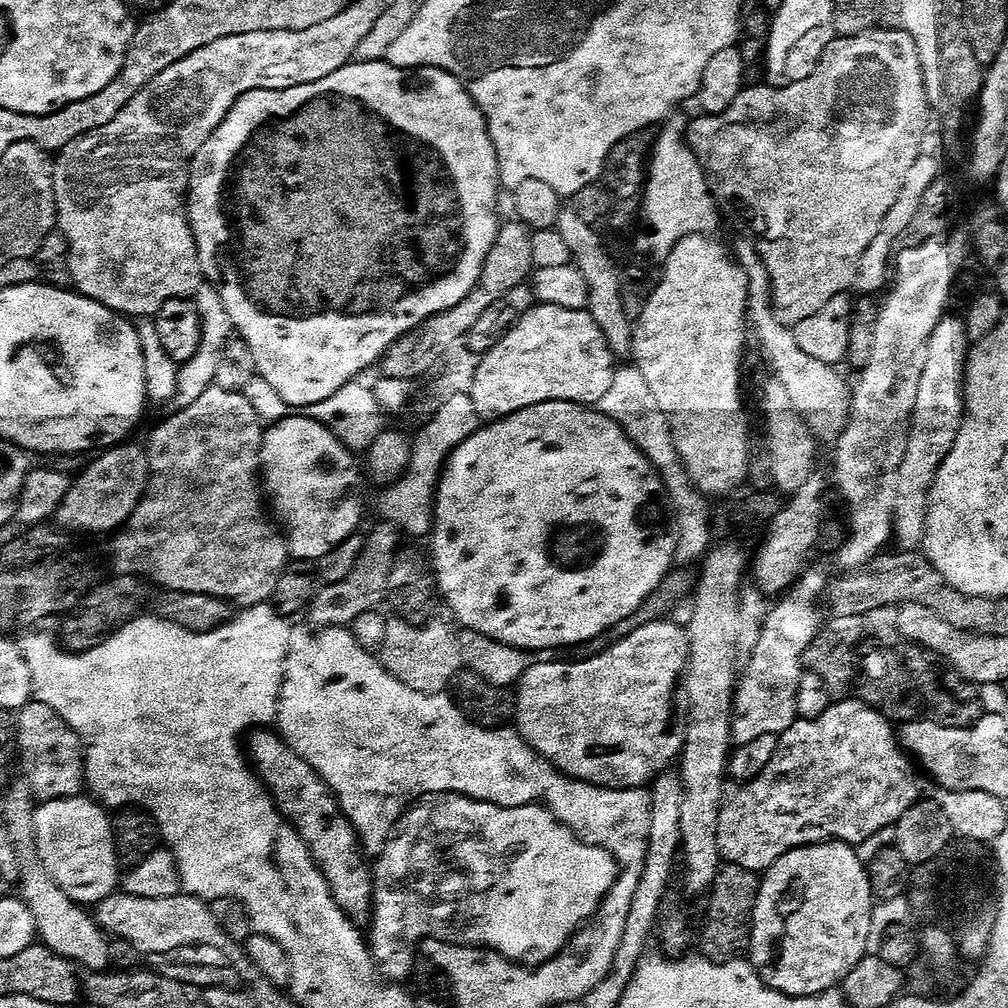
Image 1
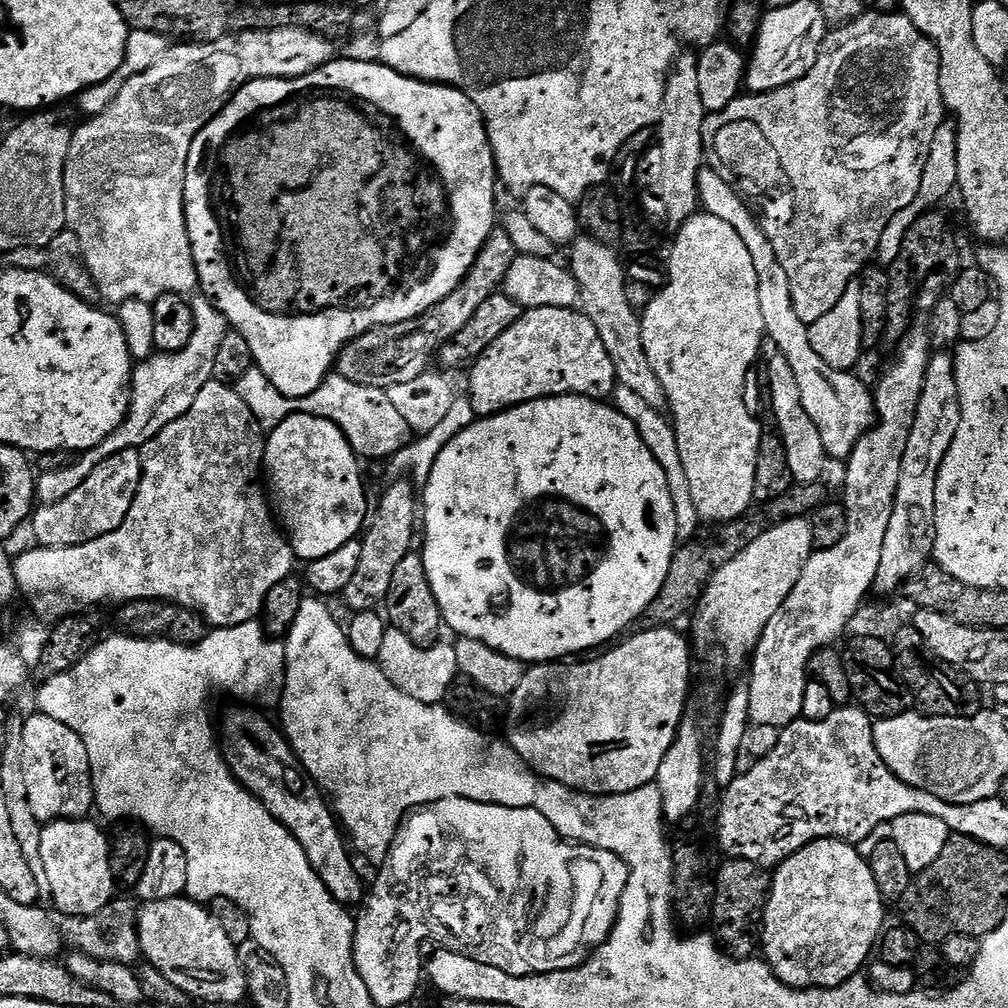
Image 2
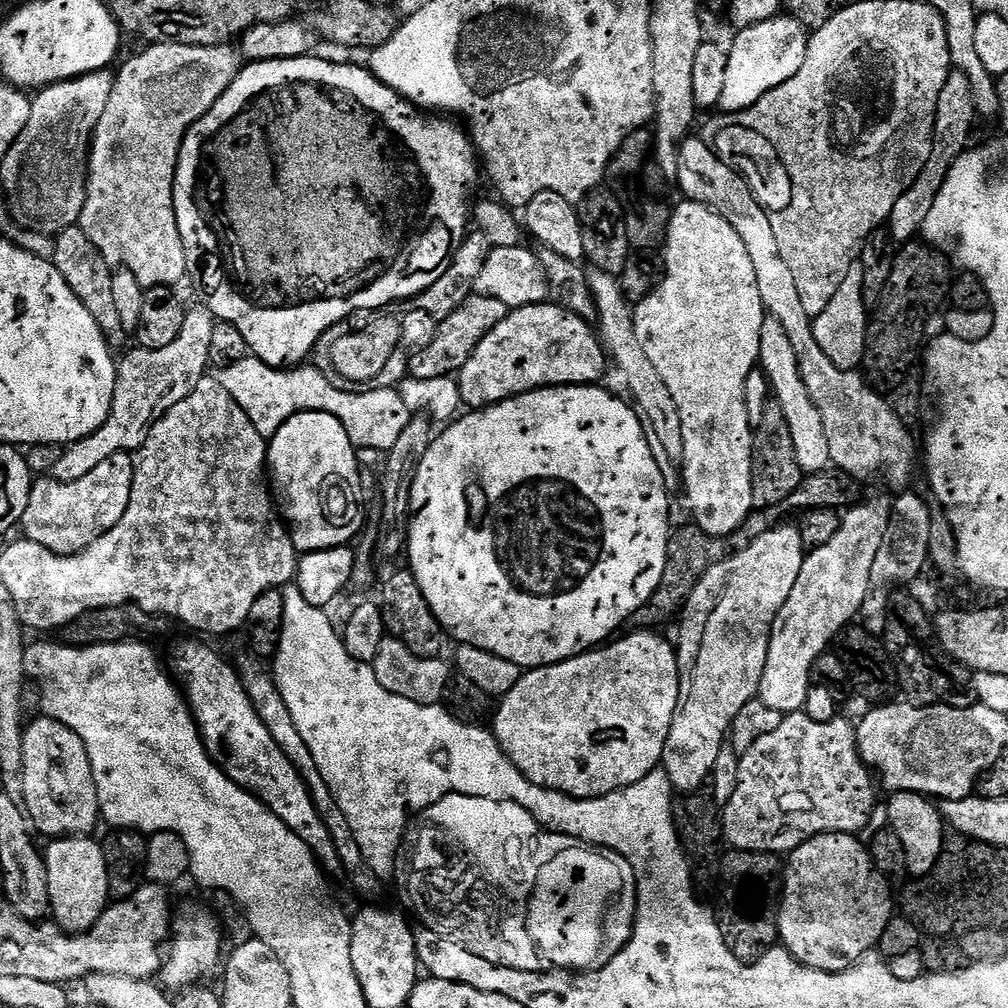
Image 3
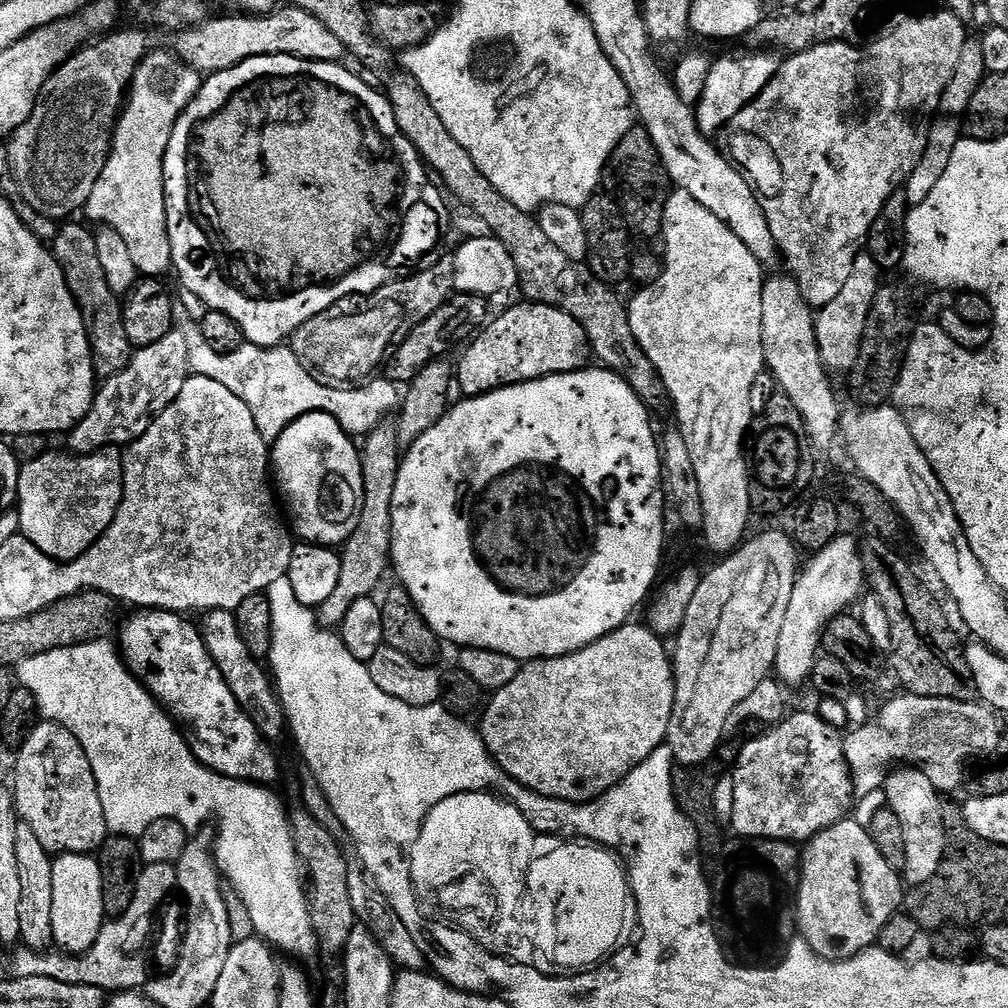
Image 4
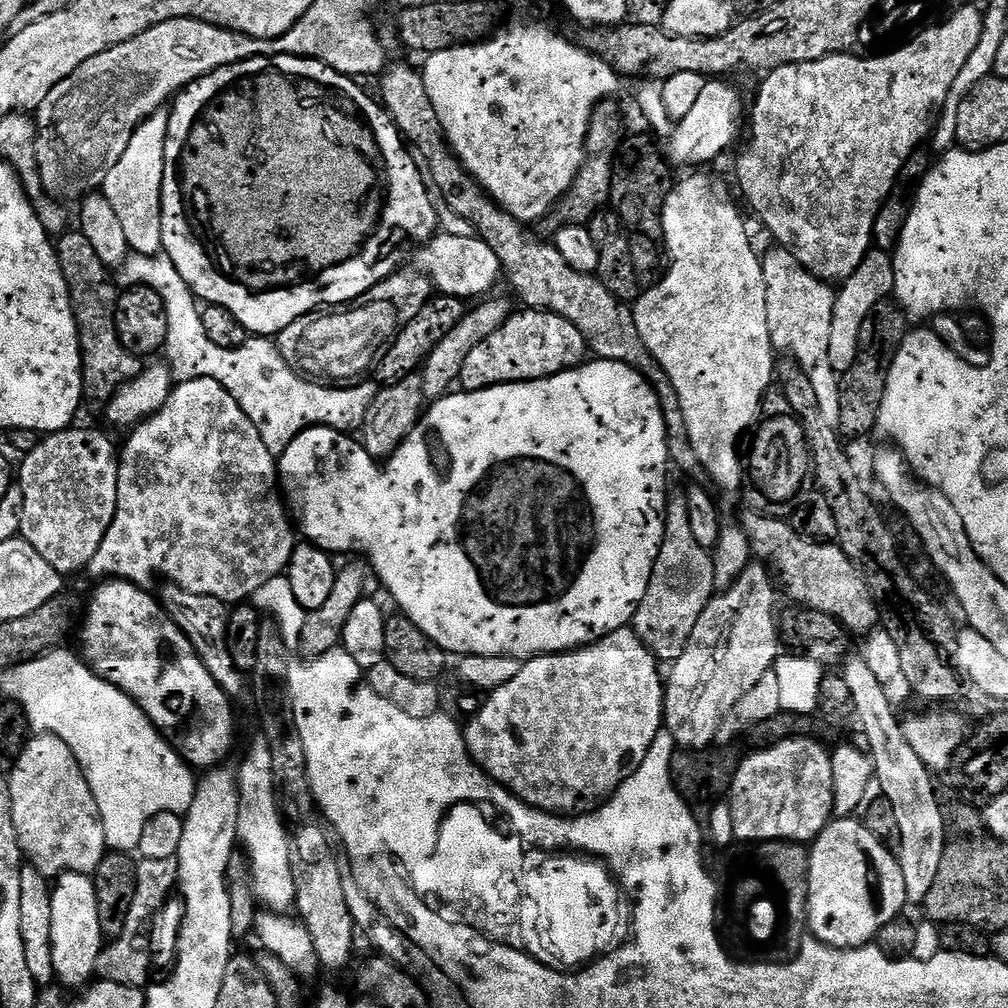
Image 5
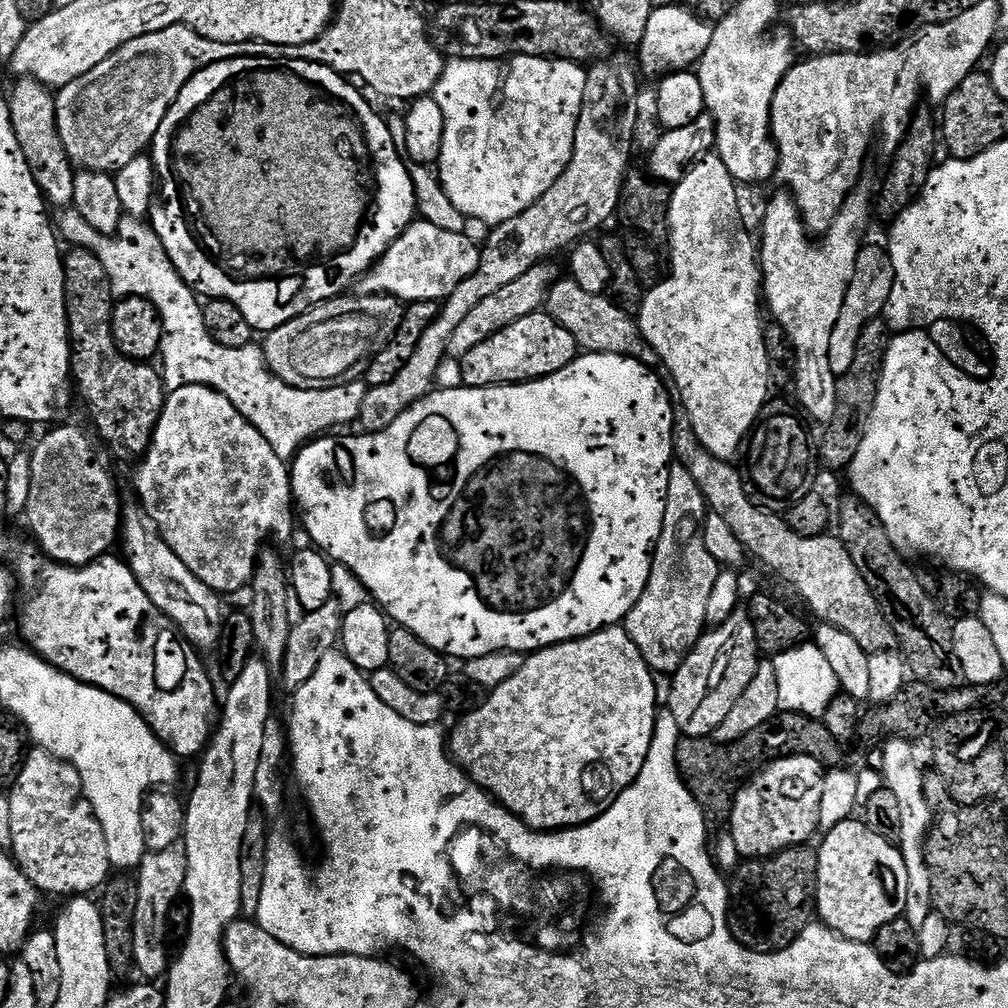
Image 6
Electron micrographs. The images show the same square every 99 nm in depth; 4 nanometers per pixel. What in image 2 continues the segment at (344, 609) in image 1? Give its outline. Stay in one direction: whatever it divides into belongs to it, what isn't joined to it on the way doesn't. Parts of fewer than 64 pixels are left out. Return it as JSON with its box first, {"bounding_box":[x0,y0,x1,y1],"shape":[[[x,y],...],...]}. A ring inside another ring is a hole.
{"bounding_box":[342,478,418,612],"shape":[[[406,478],[392,483],[382,494],[378,508],[371,511],[367,526],[363,531],[360,545],[361,559],[350,586],[342,593],[342,600],[349,604],[352,612],[366,612],[375,609],[390,590],[394,569],[408,556],[414,544],[414,526],[418,524],[418,498],[414,496],[415,487]]]}

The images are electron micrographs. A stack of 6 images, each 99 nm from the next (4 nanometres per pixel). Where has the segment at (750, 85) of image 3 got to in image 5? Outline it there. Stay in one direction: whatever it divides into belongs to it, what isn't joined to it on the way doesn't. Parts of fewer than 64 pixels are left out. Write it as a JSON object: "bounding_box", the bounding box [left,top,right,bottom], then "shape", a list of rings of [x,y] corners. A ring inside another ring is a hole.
{"bounding_box":[666,78,740,165],"shape":[[[720,78],[709,79],[690,114],[679,120],[672,135],[667,137],[666,156],[673,165],[708,164],[718,159],[735,142],[736,122],[740,118],[740,96],[723,82]]]}

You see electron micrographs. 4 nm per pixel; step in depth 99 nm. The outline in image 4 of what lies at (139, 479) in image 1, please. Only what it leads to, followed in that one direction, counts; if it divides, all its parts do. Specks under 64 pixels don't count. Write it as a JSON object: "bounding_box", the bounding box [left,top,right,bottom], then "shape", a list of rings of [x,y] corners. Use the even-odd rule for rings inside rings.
{"bounding_box":[14,447,124,562],"shape":[[[119,447],[105,448],[87,456],[64,452],[49,450],[34,458],[34,462],[23,465],[18,486],[14,489],[14,496],[20,503],[20,532],[38,546],[42,554],[61,562],[77,560],[83,552],[90,550],[90,546],[94,546],[96,539],[114,522],[124,493],[124,457]]]}

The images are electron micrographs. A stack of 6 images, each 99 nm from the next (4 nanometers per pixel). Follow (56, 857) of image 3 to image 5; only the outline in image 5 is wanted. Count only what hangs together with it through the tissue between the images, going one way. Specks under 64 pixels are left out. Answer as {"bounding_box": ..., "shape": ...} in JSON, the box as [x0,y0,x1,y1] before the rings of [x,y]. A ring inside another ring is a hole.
{"bounding_box":[50,872,106,989],"shape":[[[63,872],[61,876],[55,877],[50,915],[50,938],[54,950],[56,980],[65,989],[83,989],[96,976],[98,958],[106,944],[104,932],[98,926],[95,879],[83,872]]]}

